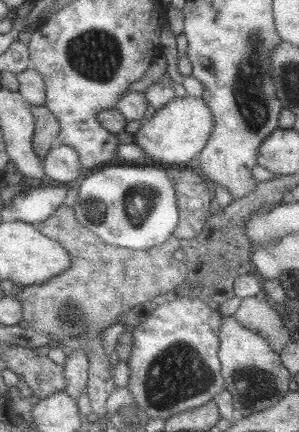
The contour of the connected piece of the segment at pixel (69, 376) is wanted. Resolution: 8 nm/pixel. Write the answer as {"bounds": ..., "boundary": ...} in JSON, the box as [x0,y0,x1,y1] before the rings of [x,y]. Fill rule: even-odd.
{"bounds":[63,349,90,400],"boundary":[[[82,349],[72,351],[66,358],[63,367],[67,384],[65,391],[72,399],[78,400],[82,391],[87,388],[89,381],[90,361],[88,361],[88,353]]]}

